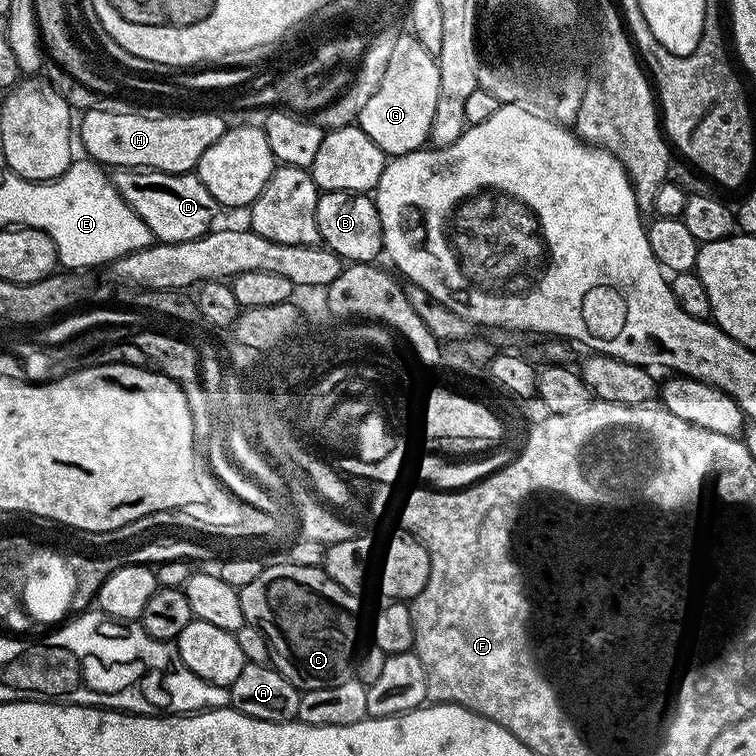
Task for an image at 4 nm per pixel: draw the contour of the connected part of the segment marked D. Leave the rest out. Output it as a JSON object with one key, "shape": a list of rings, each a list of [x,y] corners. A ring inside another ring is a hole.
{"shape":[[[117,169],[112,177],[123,200],[146,222],[147,228],[159,243],[184,243],[202,237],[209,231],[211,220],[220,208],[199,176],[192,172]]]}

